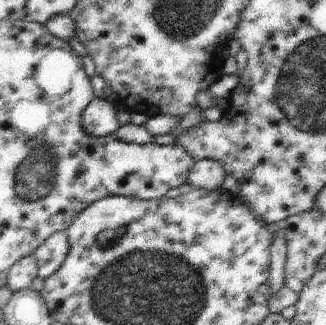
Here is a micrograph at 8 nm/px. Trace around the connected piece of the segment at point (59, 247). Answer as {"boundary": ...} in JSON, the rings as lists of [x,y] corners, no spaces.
{"boundary":[[[58,232],[38,252],[34,252],[34,258],[38,264],[38,278],[46,280],[48,276],[56,274],[58,268],[62,266],[64,258],[68,256],[68,248],[70,248],[68,246],[68,234]]]}

